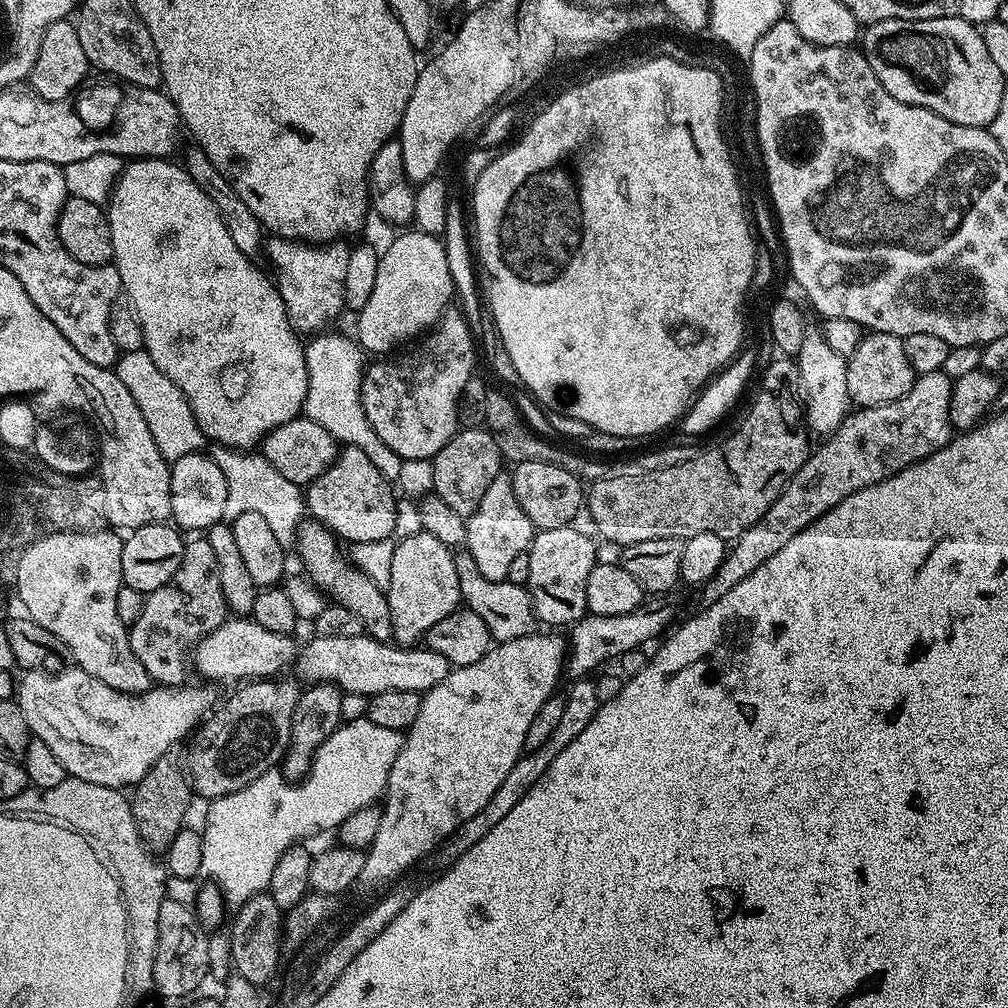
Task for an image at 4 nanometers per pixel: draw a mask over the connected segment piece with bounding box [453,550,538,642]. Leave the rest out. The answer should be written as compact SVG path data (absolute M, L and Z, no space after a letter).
M466 550L453 555L454 566L458 572L458 586L463 607L470 609L482 622L486 622L486 630L490 630L493 641L522 638L537 627L536 615L532 612L532 600L528 597L528 589L523 583L515 584L515 579L491 580L482 578L478 566L474 566L474 558Z

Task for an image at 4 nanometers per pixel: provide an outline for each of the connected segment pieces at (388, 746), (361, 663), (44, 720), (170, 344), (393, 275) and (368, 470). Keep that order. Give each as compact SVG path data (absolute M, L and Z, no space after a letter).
M367 718L350 720L341 723L340 727L336 729L336 732L330 734L330 738L326 738L326 742L323 746L316 751L316 756L312 760L312 769L303 780L289 783L279 771L273 770L262 774L262 778L254 778L254 782L250 782L250 786L242 786L242 790L238 790L234 794L220 796L217 800L211 801L211 803L207 805L208 817L204 820L204 828L202 827L204 845L202 846L201 873L203 873L211 883L219 886L220 893L224 895L225 901L227 901L229 905L239 906L245 904L250 898L267 893L269 891L271 878L273 877L274 866L278 865L278 860L282 858L288 848L297 847L301 842L304 842L302 840L306 839L307 836L316 836L319 832L329 831L328 833L331 833L333 830L339 828L342 822L346 822L346 818L350 818L350 814L354 814L354 810L371 808L385 795L388 779L390 778L390 766L394 766L394 762L398 758L400 748L403 745L404 736L399 732L386 730L386 726L374 726L374 722L370 722Z
M367 634L354 638L316 636L305 648L303 645L299 649L295 668L295 675L301 681L308 680L304 682L309 685L335 684L343 693L353 692L369 698L386 694L386 690L410 690L423 694L438 686L450 671L448 660L426 646L397 646L375 640Z
M69 666L63 672L24 672L21 677L16 685L14 699L22 710L22 718L26 718L29 733L35 739L46 742L50 750L54 750L54 755L58 762L62 762L68 776L78 778L82 782L94 782L94 786L121 790L131 789L138 783L151 770L154 762L162 758L162 754L177 747L176 743L183 736L191 737L217 703L216 692L212 689L215 687L212 686L153 686L139 694L119 692L114 690L114 686L98 682L98 678L75 666Z
M136 158L125 163L124 171L116 179L116 187L113 188L106 204L110 238L114 238L112 259L120 275L123 295L127 303L131 304L132 312L142 326L143 349L150 354L150 358L154 358L154 366L158 366L158 370L162 370L162 374L166 374L166 378L170 378L170 382L174 382L174 386L182 390L186 402L190 402L190 410L198 426L209 441L216 440L212 442L226 448L248 450L259 445L270 430L301 415L308 385L304 344L296 329L292 327L275 283L266 272L264 274L260 270L253 257L242 254L242 250L234 246L226 226L222 223L222 217L214 207L214 202L206 198L205 192L195 184L194 178L190 178L190 174L186 174L186 170L179 163L171 164L170 161L168 158Z
M419 230L401 232L404 233L388 249L383 249L374 290L370 290L366 306L358 310L354 336L368 354L391 353L395 344L427 333L454 296L443 239Z
M344 446L337 451L336 461L330 465L318 478L306 488L306 508L311 517L320 524L324 524L341 541L349 545L361 544L362 542L378 542L378 538L386 538L392 535L396 525L396 502L397 497L392 496L393 485L382 474L370 458L360 448Z

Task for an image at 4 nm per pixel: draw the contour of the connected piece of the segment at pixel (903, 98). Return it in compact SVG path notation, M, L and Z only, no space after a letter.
M938 14L929 20L879 20L862 32L862 51L878 81L898 102L918 106L955 124L988 128L1006 94L1006 77L986 50L984 33L957 16Z

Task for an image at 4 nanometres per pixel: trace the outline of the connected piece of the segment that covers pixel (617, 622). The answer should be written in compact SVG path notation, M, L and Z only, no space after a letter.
M648 598L644 603L639 604L628 614L614 614L613 616L594 616L585 614L581 620L571 625L569 635L566 640L566 672L572 678L584 678L595 668L599 669L604 661L626 654L626 650L634 650L647 645L647 640L652 640L655 636L665 635L664 627L676 616L676 608L668 601L668 598Z

